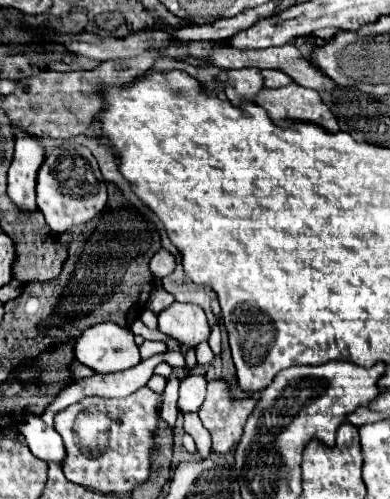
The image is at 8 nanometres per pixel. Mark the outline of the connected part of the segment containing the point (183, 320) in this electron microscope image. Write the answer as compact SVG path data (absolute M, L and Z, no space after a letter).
M173 302L159 312L159 330L189 346L197 346L211 334L203 308L183 302Z

